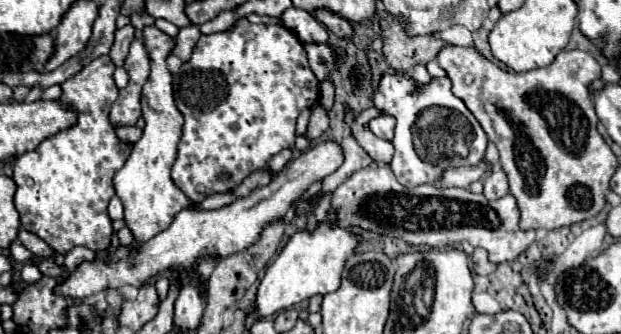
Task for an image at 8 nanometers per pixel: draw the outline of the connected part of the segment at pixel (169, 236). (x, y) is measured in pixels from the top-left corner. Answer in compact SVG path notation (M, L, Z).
M320 141L312 145L308 151L304 151L298 159L294 159L286 169L278 173L276 179L270 181L270 185L256 189L250 197L238 199L236 203L222 207L218 211L192 211L182 209L172 225L152 237L144 243L132 243L128 247L116 247L108 259L96 257L94 261L82 261L74 271L64 273L64 281L54 287L56 295L62 297L74 297L74 299L86 299L94 293L116 289L120 285L144 285L150 277L170 271L170 269L190 269L196 267L198 259L202 257L230 257L234 253L244 251L256 237L260 237L260 231L284 217L292 201L296 201L314 181L324 179L326 175L334 173L344 161L344 151L338 141Z

